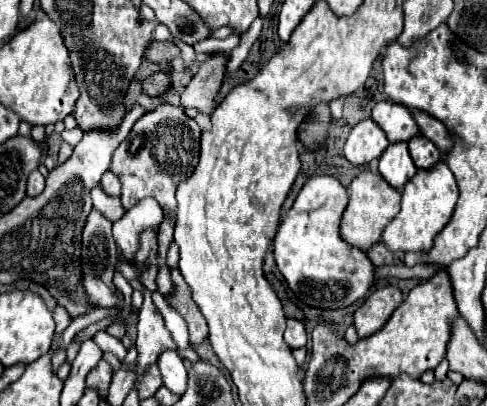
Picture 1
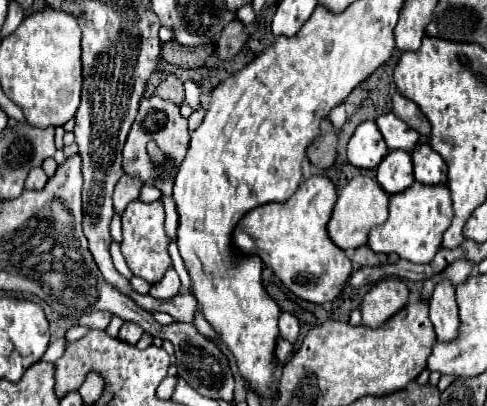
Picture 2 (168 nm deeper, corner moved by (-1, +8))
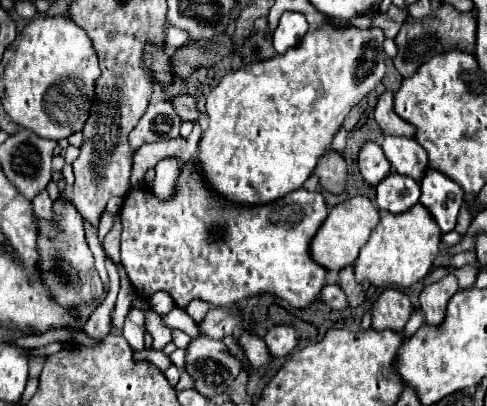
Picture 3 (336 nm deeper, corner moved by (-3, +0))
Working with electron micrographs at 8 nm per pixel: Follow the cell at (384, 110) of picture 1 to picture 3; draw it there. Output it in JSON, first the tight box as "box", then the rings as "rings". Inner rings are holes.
{"box":[382,136,428,182],"rings":[[[386,136],[382,150],[392,164],[392,170],[402,176],[412,176],[416,182],[420,182],[428,170],[428,156],[412,138]]]}

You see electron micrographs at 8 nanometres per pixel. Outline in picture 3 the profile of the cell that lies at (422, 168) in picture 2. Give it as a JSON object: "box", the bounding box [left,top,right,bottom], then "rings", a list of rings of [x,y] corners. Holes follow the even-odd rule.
{"box":[420,168,464,232],"rings":[[[430,168],[420,186],[420,204],[430,212],[442,232],[452,232],[456,226],[458,210],[464,202],[464,190],[460,188],[460,184]]]}

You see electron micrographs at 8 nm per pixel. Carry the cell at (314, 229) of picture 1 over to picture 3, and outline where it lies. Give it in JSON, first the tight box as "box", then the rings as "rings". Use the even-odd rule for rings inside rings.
{"box":[120,158,328,308],"rings":[[[192,158],[180,166],[176,192],[170,200],[160,200],[146,186],[132,188],[120,208],[122,220],[122,246],[120,262],[138,294],[148,300],[158,290],[168,292],[178,308],[186,308],[190,300],[198,298],[212,306],[232,306],[254,294],[270,292],[290,306],[304,308],[318,300],[320,286],[326,284],[326,270],[316,266],[308,256],[308,244],[324,222],[328,208],[320,192],[308,192],[304,188],[294,190],[274,202],[260,206],[238,206],[222,198],[200,172],[198,162]]]}

